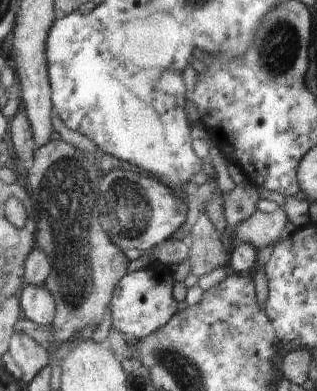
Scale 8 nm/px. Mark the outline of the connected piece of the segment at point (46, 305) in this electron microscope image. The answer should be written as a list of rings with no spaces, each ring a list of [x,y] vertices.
[[[29,284],[20,298],[25,315],[44,326],[51,326],[55,317],[56,303],[52,293],[43,286]]]

